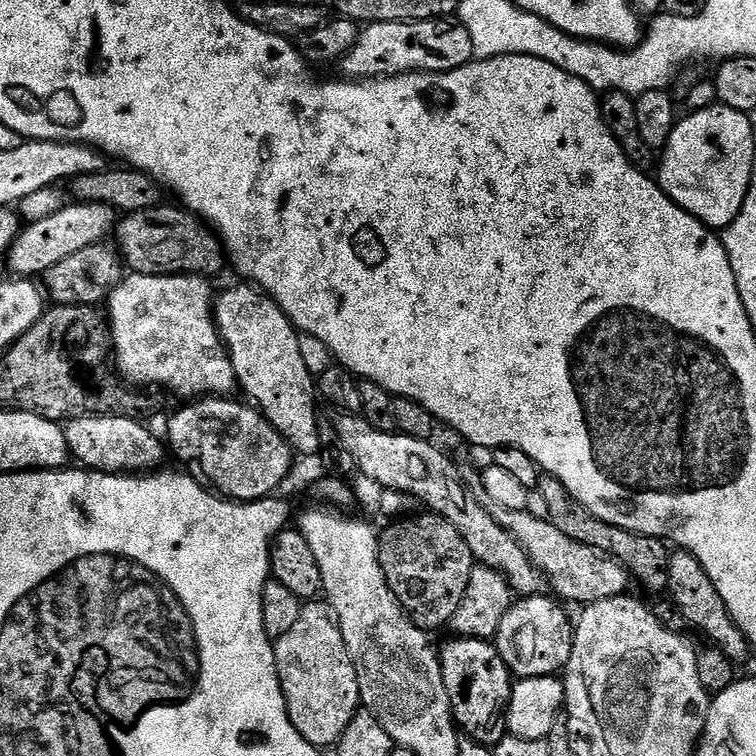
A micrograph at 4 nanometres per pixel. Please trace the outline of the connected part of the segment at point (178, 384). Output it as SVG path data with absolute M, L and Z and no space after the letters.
M125 275L106 301L106 319L110 325L114 367L129 385L145 389L165 388L184 398L224 398L237 391L236 374L228 347L220 336L214 315L214 291L203 276Z

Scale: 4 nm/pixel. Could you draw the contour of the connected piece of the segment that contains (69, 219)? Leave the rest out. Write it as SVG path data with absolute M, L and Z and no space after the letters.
M69 202L54 218L41 218L33 224L24 224L14 242L8 248L7 271L17 278L40 278L50 270L50 266L58 266L58 262L66 262L78 250L86 250L86 246L105 243L113 235L118 223L118 213L109 204L82 204Z

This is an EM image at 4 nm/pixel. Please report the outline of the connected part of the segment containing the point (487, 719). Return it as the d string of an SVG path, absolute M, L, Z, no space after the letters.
M469 636L452 638L452 641L443 649L439 649L440 669L442 678L446 682L446 694L450 698L452 718L456 727L467 739L495 746L501 744L508 732L508 703L512 697L512 685L514 677L509 672L502 654L498 654L495 643L492 640L475 640Z

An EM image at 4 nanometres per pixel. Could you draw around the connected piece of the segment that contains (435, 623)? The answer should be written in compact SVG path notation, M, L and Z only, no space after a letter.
M412 514L407 518L397 519L385 532L379 533L380 565L386 574L386 582L390 590L398 598L398 602L408 611L408 617L419 628L433 630L451 625L454 614L458 614L458 606L462 606L462 598L466 598L466 586L470 586L470 574L474 561L470 554L470 546L466 546L466 538L458 534L458 530L449 520L435 514Z

